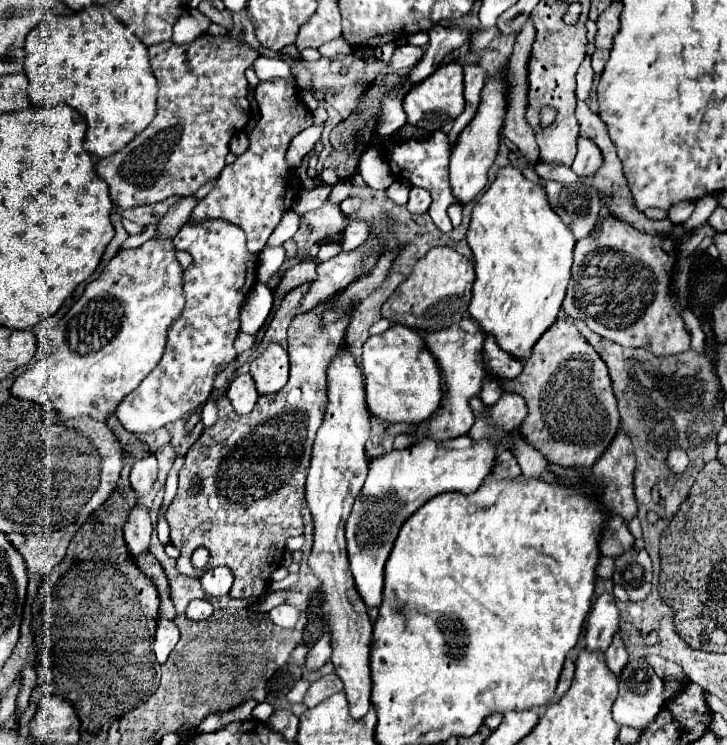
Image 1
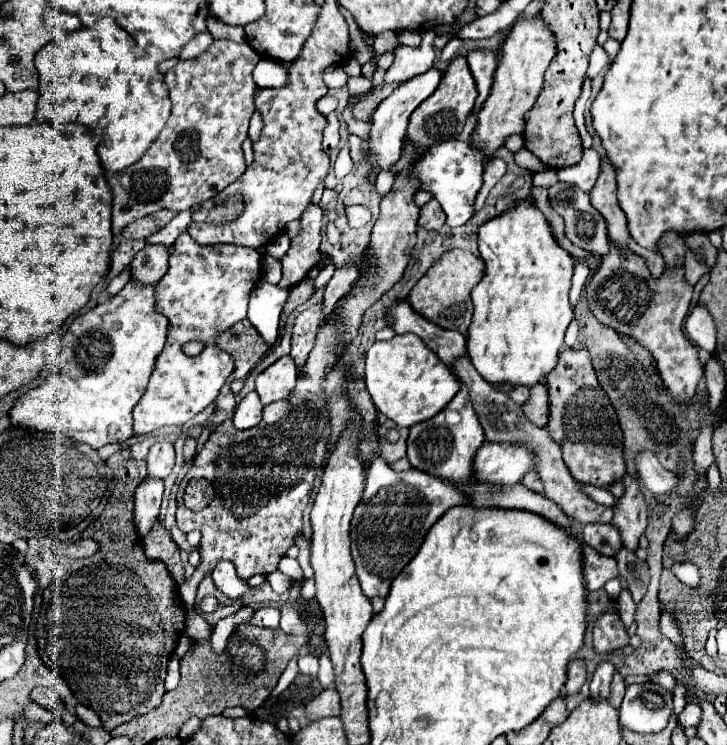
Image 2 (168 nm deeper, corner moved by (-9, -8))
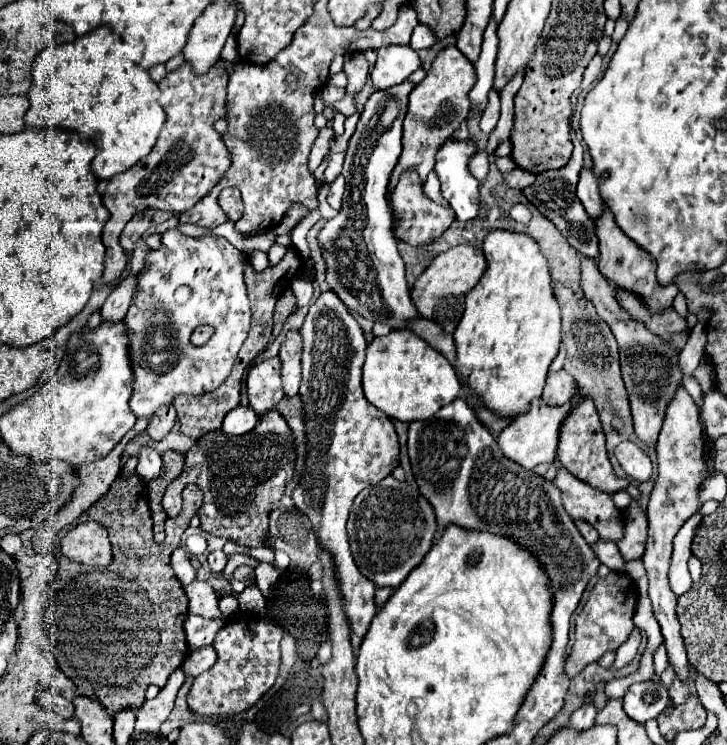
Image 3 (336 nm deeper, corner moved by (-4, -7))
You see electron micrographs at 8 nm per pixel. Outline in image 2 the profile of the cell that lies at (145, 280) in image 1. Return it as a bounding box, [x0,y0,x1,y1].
[9,278,169,450]

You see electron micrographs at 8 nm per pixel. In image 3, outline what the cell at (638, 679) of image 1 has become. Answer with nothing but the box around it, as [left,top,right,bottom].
[624,681,668,723]

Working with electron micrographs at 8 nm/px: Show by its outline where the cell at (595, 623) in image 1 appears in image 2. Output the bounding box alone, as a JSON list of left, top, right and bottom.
[591,662,615,698]

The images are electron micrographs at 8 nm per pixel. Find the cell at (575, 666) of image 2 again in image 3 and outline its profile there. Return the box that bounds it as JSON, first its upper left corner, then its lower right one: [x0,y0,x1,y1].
[566,573,636,679]

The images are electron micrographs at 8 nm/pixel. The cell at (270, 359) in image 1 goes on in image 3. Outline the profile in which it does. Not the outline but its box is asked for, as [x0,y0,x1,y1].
[246,357,284,413]

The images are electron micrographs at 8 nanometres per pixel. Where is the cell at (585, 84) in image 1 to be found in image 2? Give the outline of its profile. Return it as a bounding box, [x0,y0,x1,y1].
[587,46,609,80]

